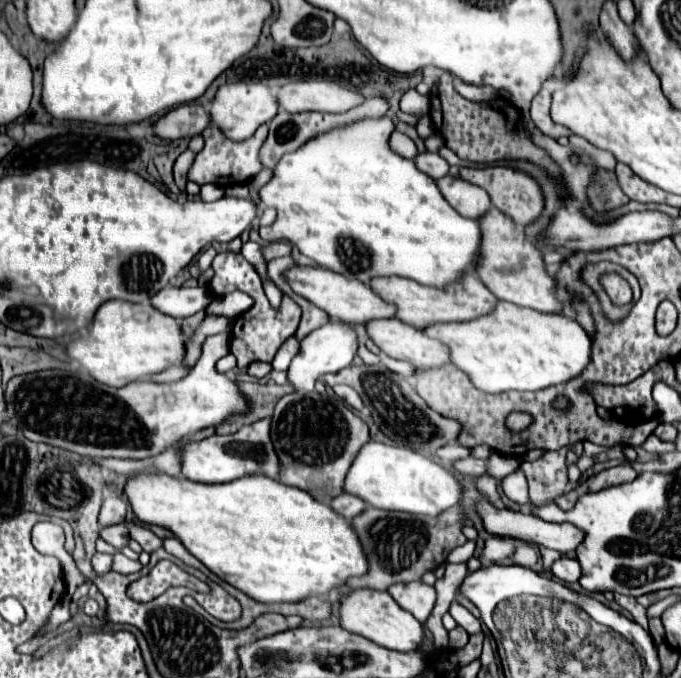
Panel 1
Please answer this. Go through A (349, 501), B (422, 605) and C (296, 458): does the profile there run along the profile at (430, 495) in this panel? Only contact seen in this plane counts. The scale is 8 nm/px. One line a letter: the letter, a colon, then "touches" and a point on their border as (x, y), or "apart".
A: touches (357, 497)
B: apart
C: touches (352, 463)

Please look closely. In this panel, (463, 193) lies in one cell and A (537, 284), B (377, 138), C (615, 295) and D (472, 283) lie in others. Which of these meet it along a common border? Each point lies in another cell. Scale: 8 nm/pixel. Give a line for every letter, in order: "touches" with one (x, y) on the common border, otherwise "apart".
A: touches (484, 213)
B: touches (451, 205)
C: apart
D: apart

